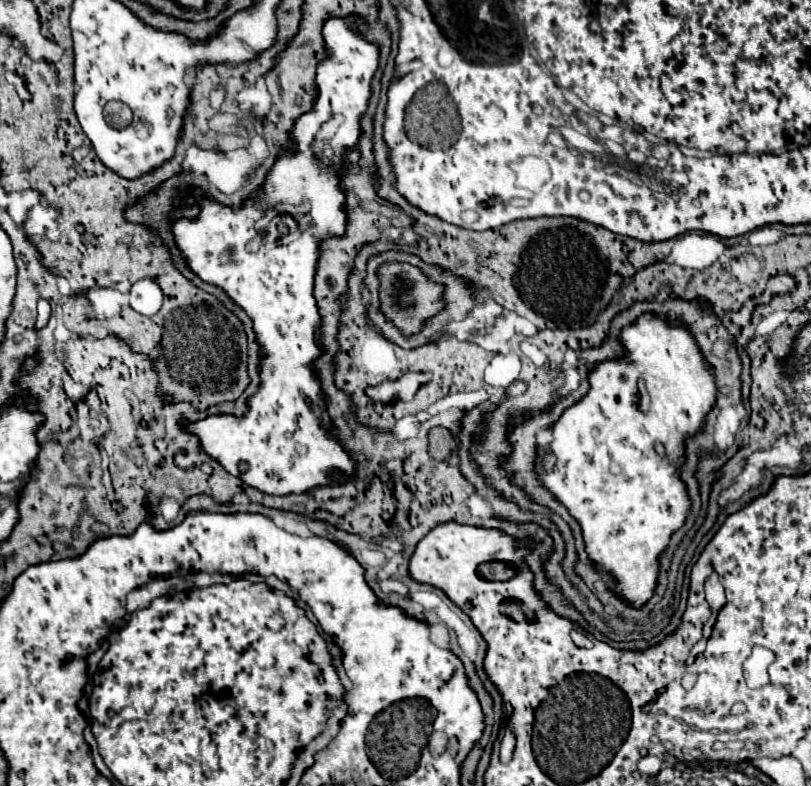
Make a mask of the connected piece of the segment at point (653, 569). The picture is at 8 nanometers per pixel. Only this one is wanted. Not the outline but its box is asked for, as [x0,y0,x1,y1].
[538,313,718,609]

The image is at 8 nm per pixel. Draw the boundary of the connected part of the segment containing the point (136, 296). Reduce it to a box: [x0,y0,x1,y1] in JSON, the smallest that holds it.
[130,279,164,315]

